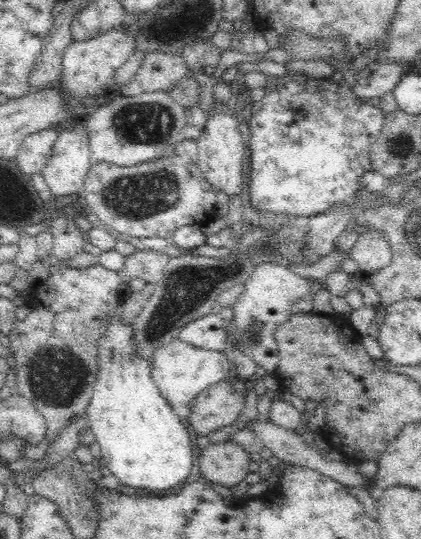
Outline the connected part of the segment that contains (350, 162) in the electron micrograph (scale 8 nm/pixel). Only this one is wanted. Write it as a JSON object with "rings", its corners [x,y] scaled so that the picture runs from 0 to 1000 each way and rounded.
{"rings":[[[684,130],[677,139],[665,139],[663,143],[637,141],[627,169],[625,182],[599,193],[599,215],[587,223],[596,249],[589,271],[596,282],[594,291],[589,291],[594,297],[594,334],[589,341],[596,382],[615,388],[622,397],[646,395],[703,401],[708,404],[736,404],[743,399],[789,388],[789,384],[817,375],[822,369],[836,367],[846,354],[857,354],[862,349],[855,345],[860,325],[869,317],[884,315],[876,280],[884,265],[891,265],[903,252],[917,215],[903,197],[879,195],[879,191],[865,187],[865,182],[846,178],[838,160],[822,156],[819,148],[812,148],[810,154],[798,154],[784,141],[777,145],[746,145],[696,130]]]}

